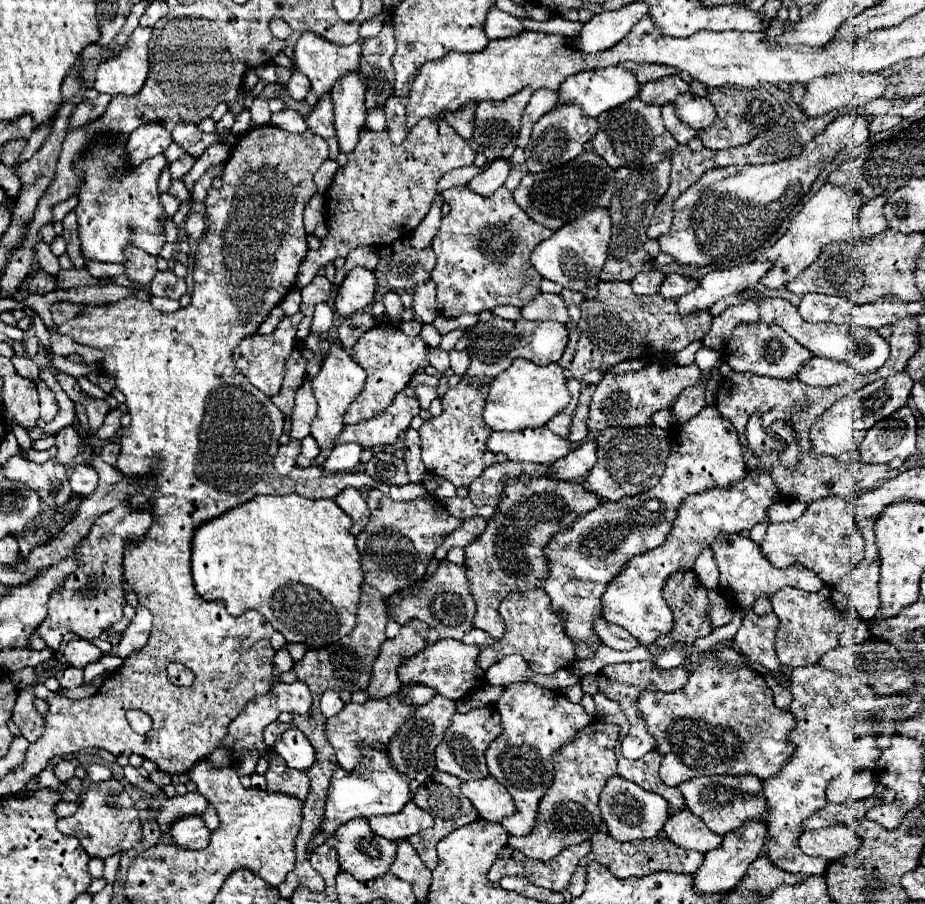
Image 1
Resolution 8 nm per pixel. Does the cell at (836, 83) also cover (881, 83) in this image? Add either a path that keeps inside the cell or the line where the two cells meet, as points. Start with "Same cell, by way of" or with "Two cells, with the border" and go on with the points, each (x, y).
Same cell, by way of (858, 88)

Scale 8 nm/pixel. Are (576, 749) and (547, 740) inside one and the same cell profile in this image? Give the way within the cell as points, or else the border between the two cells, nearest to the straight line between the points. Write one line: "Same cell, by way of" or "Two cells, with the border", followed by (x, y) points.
Two cells, with the border (554, 771), (552, 755), (560, 747), (563, 747), (563, 744), (572, 740), (573, 736), (576, 736), (576, 733), (581, 728), (587, 727), (588, 724)

